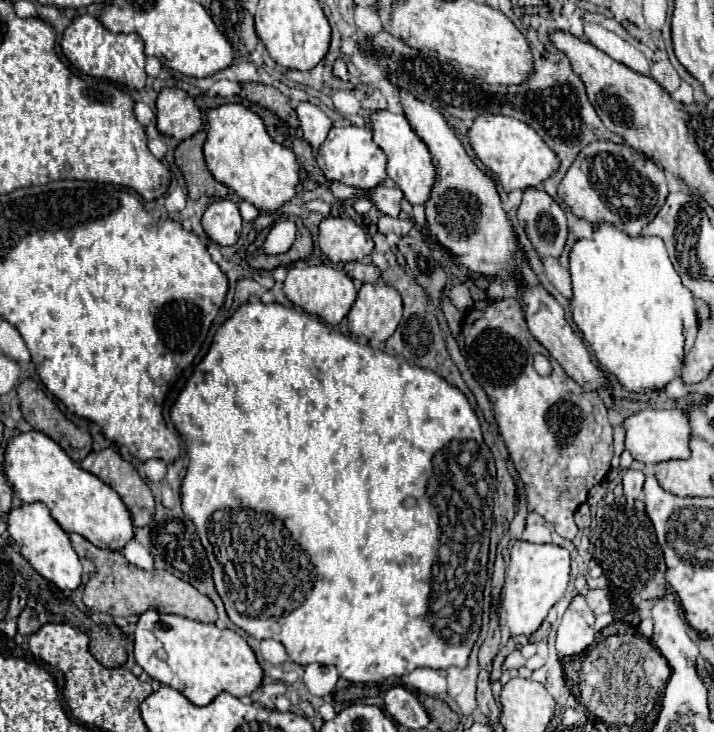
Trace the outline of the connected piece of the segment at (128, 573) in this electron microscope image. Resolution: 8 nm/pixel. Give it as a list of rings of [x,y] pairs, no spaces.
[[[70,533],[72,545],[80,557],[88,557],[96,565],[96,575],[84,585],[84,605],[102,611],[114,617],[128,617],[128,615],[140,615],[148,609],[156,609],[158,613],[174,613],[182,615],[192,621],[200,623],[214,623],[218,619],[214,603],[202,595],[198,589],[194,589],[190,583],[178,579],[176,575],[170,575],[168,571],[152,569],[144,571],[132,563],[126,561],[122,551],[106,551],[100,547],[94,547],[88,539],[82,539],[78,533]]]

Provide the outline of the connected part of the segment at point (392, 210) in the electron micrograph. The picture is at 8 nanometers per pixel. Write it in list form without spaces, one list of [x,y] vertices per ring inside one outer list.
[[[376,187],[370,197],[372,197],[374,205],[384,215],[390,215],[390,217],[400,215],[400,203],[402,203],[404,195],[402,195],[402,191],[398,187]]]

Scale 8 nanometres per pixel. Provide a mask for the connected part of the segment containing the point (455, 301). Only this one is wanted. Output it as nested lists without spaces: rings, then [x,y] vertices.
[[[454,285],[452,289],[450,289],[450,301],[452,301],[452,305],[458,309],[458,311],[462,311],[462,313],[466,313],[472,305],[474,305],[474,301],[472,301],[472,297],[470,297],[470,291],[468,291],[468,287],[466,285]]]

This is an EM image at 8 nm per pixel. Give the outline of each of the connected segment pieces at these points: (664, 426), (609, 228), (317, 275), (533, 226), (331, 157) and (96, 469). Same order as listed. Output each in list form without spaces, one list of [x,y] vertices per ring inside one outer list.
[[[642,409],[638,413],[628,415],[622,421],[624,429],[626,429],[626,449],[632,453],[632,457],[636,461],[642,463],[660,463],[660,461],[668,461],[668,459],[686,459],[690,457],[690,447],[688,447],[688,439],[690,439],[690,423],[684,415],[684,411],[680,409]]]
[[[598,223],[594,227],[594,233],[592,233],[592,239],[578,239],[572,249],[570,249],[570,257],[568,257],[568,263],[570,263],[570,275],[572,275],[572,317],[574,317],[574,323],[578,325],[578,329],[584,333],[584,339],[592,345],[594,353],[596,353],[596,359],[600,361],[602,369],[606,373],[614,373],[618,383],[626,389],[626,391],[634,391],[634,393],[646,393],[650,389],[662,389],[666,383],[670,383],[674,377],[678,377],[678,373],[682,371],[682,361],[684,361],[684,313],[688,311],[694,311],[694,297],[692,293],[682,285],[682,279],[680,275],[676,273],[670,257],[668,257],[668,251],[662,243],[662,239],[658,237],[644,237],[644,235],[638,235],[638,237],[630,237],[626,231],[618,229],[616,225],[610,225],[610,223]]]
[[[306,265],[306,267],[292,267],[284,279],[284,287],[282,287],[284,295],[302,311],[316,315],[320,319],[324,319],[330,325],[338,325],[350,311],[354,299],[356,299],[356,287],[352,283],[352,279],[332,267],[326,265]]]
[[[526,187],[522,191],[518,221],[540,257],[558,257],[562,253],[568,235],[566,215],[544,189]]]
[[[332,127],[328,139],[322,143],[316,155],[316,161],[326,179],[334,179],[356,189],[374,189],[386,179],[386,153],[372,141],[370,127]]]
[[[102,449],[98,453],[90,453],[82,463],[82,469],[94,473],[98,479],[108,483],[124,501],[132,515],[134,527],[146,527],[154,517],[154,497],[136,471],[136,467],[124,461],[118,451]]]

